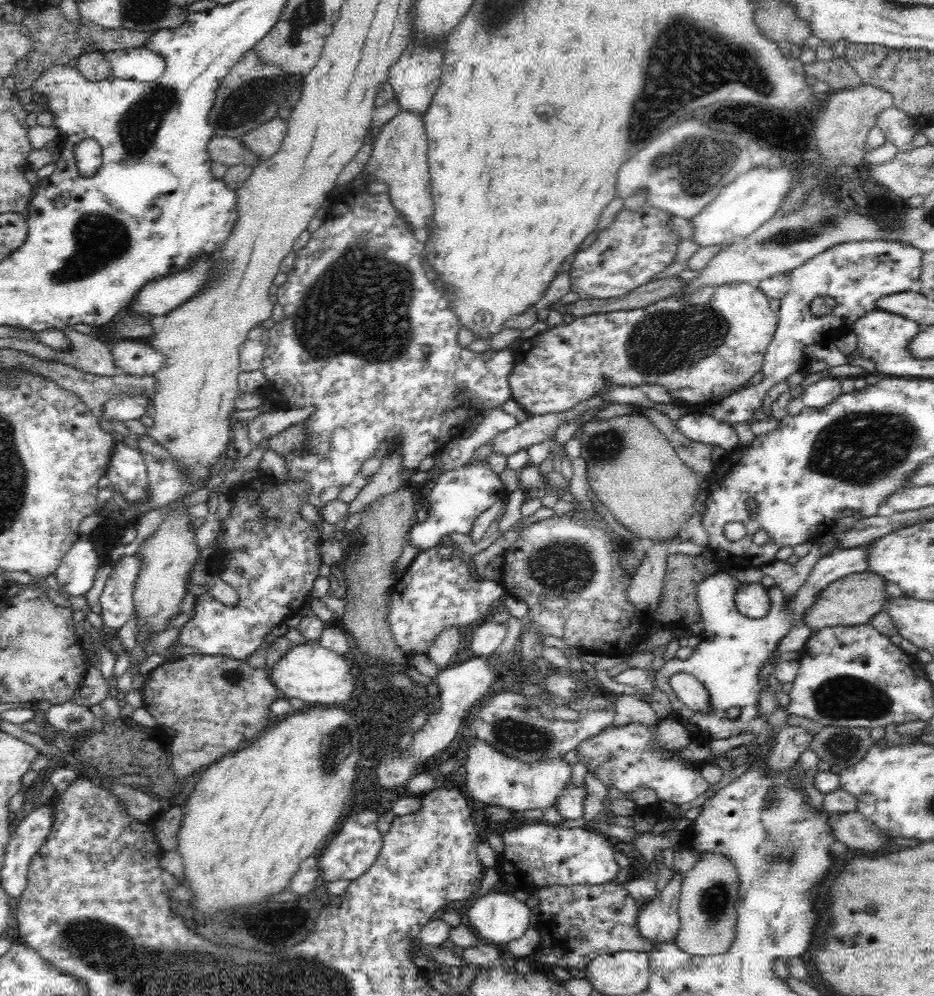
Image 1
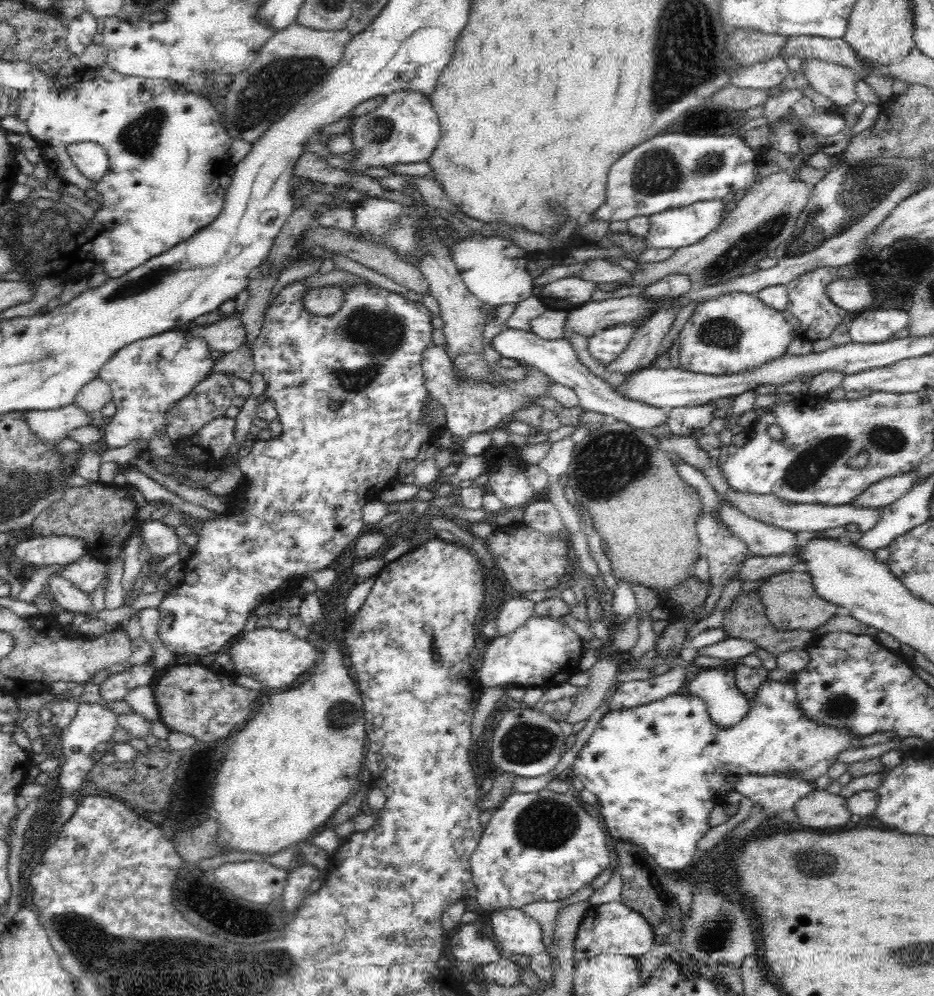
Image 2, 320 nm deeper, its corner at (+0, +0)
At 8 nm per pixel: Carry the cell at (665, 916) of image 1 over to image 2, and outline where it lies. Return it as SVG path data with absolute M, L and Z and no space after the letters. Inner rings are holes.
M616 901L592 906L591 910L586 910L582 922L578 924L576 936L574 936L574 946L572 946L574 947L574 950L572 950L574 970L578 962L586 957L610 953L639 958L646 954L653 946L654 935L652 935L652 929L642 918L642 915Z

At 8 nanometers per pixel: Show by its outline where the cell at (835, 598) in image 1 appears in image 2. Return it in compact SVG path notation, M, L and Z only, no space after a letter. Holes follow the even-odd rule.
M780 572L762 579L762 584L756 590L760 597L760 604L764 607L764 613L778 630L806 629L812 631L841 610L832 603L818 597L814 591L814 585L810 581L810 575L805 572Z

